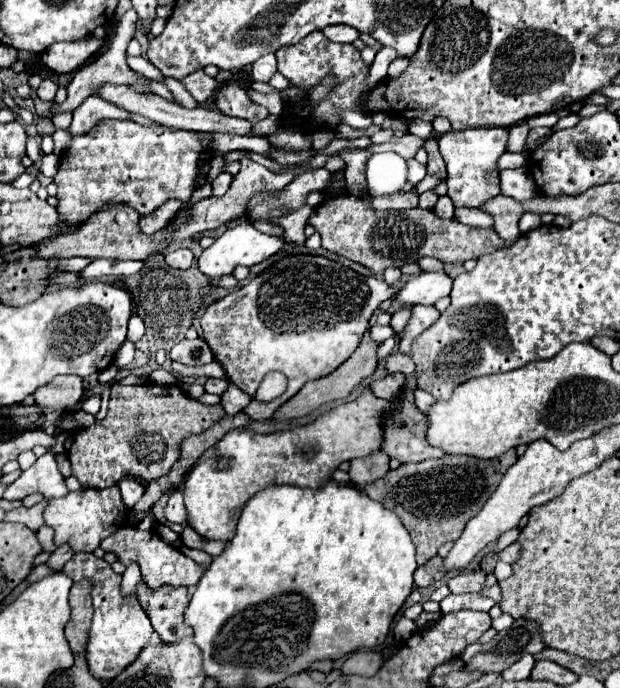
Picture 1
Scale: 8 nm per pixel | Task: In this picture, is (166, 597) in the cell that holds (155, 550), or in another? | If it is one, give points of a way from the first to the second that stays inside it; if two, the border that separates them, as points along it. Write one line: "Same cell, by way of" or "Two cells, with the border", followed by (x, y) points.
Two cells, with the border (141, 582), (145, 583), (152, 591), (158, 591), (160, 587), (187, 587), (191, 590)

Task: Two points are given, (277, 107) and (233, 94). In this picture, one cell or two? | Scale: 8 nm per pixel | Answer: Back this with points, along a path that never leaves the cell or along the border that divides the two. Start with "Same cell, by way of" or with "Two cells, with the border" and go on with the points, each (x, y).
Two cells, with the border (245, 87), (248, 98), (254, 104), (267, 108), (269, 115)

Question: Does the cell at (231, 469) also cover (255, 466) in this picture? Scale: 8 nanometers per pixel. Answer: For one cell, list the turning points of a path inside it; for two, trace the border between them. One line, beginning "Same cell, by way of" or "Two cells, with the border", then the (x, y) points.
Same cell, by way of (243, 471)

